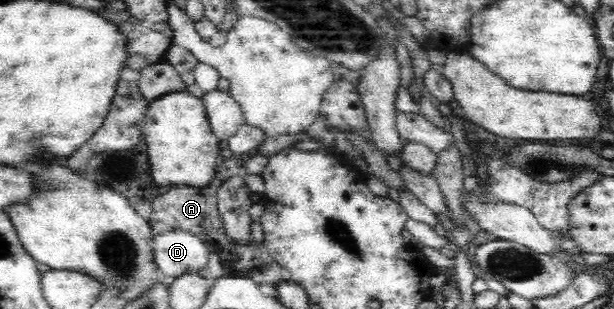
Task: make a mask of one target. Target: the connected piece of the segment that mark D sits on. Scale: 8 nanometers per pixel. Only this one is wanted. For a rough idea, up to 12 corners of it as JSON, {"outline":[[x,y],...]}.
{"outline":[[185,230],[156,235],[152,248],[169,280],[209,263],[205,242]]}

